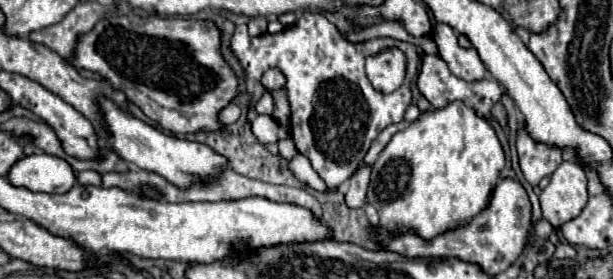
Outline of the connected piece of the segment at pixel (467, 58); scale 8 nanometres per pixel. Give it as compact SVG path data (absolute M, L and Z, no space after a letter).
M437 24L435 32L433 32L433 40L439 48L439 54L443 56L443 60L447 60L451 72L467 82L475 82L475 80L483 80L485 78L485 66L481 62L481 58L477 56L477 52L473 48L461 48L457 44L455 38L455 30L447 24Z

